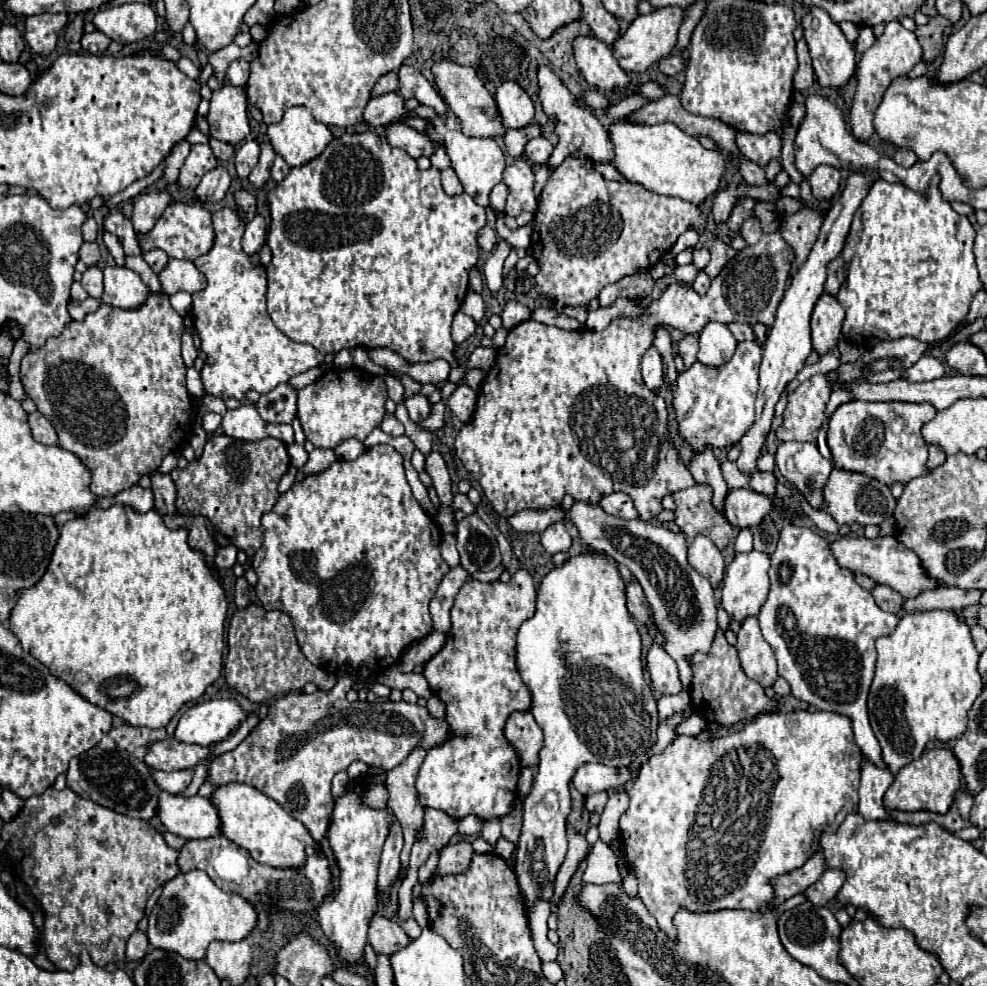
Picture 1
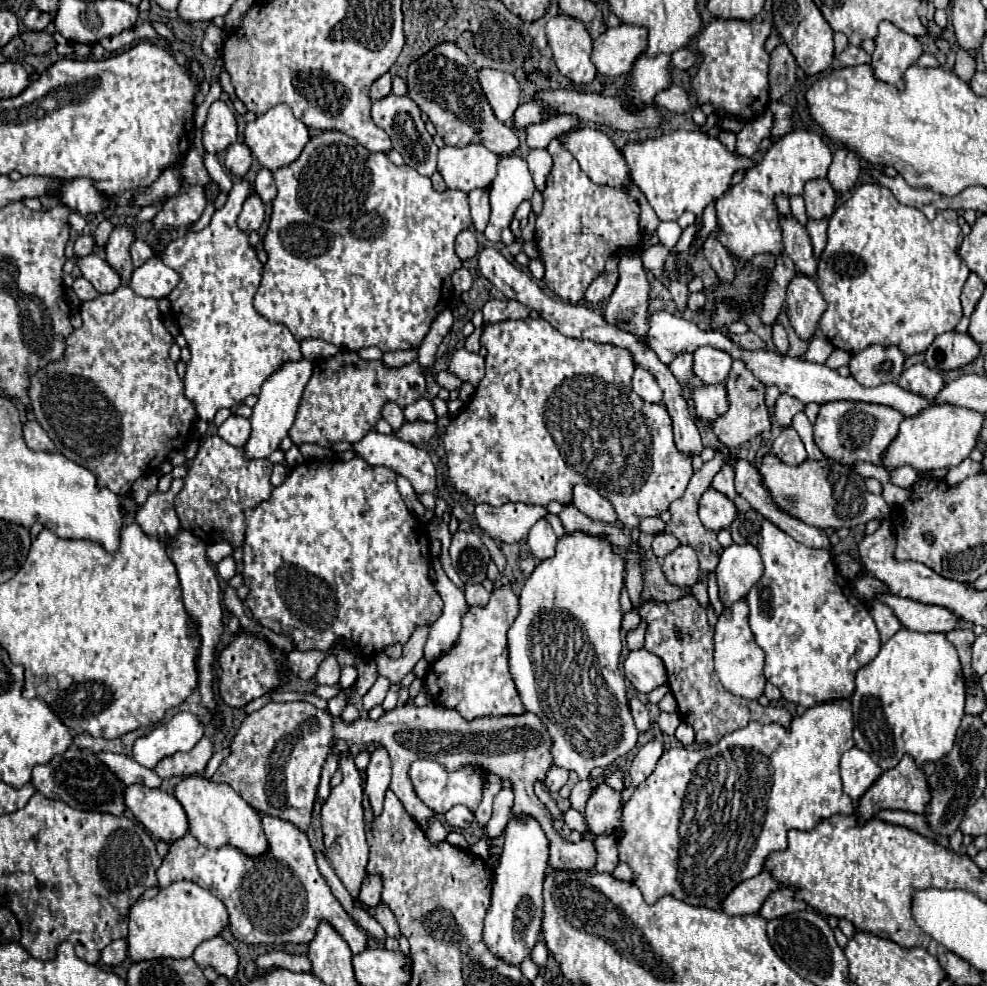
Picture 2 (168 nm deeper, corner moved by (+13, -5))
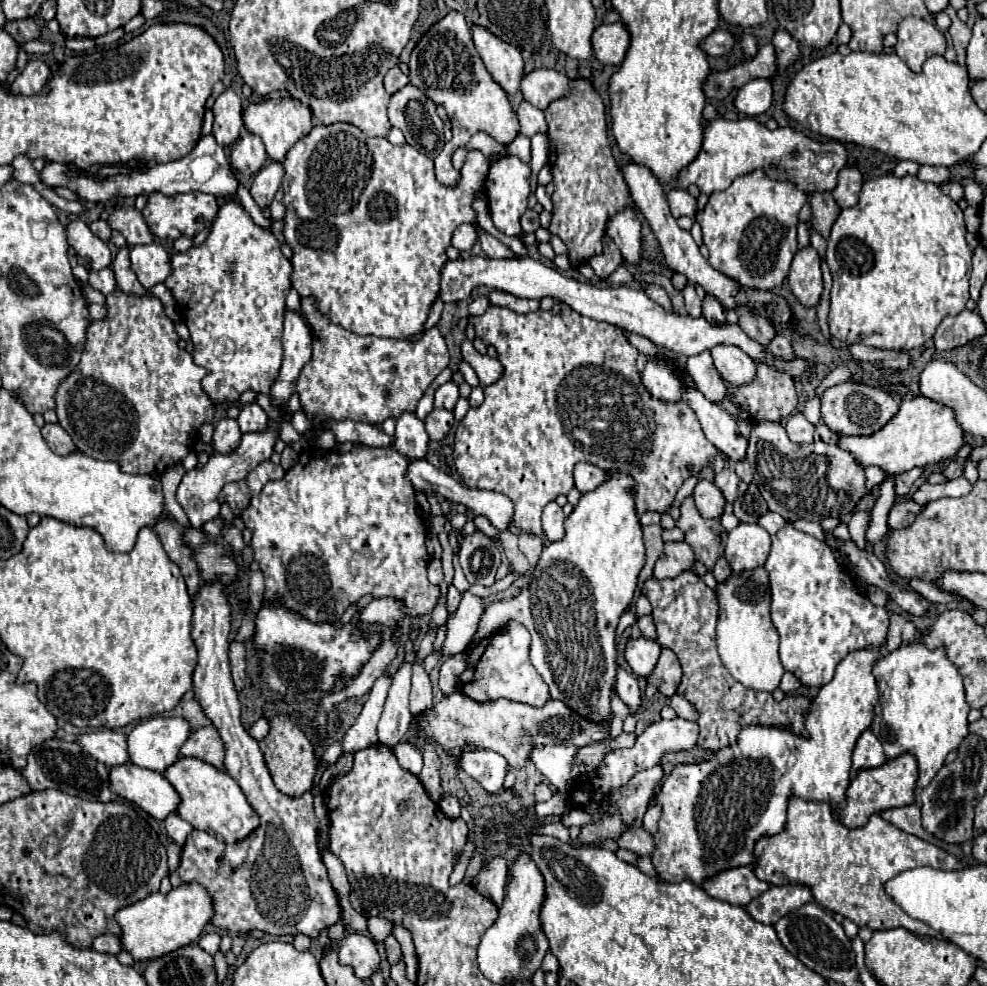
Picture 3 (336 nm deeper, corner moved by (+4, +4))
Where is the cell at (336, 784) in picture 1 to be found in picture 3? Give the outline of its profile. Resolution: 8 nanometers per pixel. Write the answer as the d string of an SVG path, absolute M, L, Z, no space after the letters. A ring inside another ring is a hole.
M390 933L390 935L384 939L384 945L386 945L386 957L388 957L388 961L390 961L390 963L396 963L396 961L400 959L400 955L402 955L400 943L398 943L396 937Z

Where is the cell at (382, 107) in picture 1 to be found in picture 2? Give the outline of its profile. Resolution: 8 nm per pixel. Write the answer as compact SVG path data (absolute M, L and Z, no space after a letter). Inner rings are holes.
M389 94L377 102L373 102L373 120L379 128L383 128L391 142L393 142L393 148L403 156L405 164L415 168L419 174L423 176L431 176L435 170L437 170L437 146L433 142L433 136L429 136L429 132L425 130L425 122L421 120L421 110L419 106L409 98L409 96L395 96L395 94ZM395 116L397 116L397 132L393 130L393 122L395 122Z

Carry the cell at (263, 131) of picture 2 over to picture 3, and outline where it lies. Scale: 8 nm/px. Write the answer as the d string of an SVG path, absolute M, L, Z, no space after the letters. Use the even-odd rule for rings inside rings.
M282 97L282 99L268 99L264 103L250 103L244 109L244 125L248 131L252 131L254 135L258 135L264 145L266 145L266 153L272 161L284 161L288 149L300 141L302 137L306 137L312 131L312 113L306 105L302 105L298 99L292 97Z

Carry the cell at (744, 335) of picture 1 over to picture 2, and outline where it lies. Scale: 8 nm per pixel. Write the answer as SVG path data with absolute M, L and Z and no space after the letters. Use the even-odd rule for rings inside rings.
M745 332L745 334L739 334L739 336L735 334L735 336L729 336L729 338L735 340L737 344L741 344L747 350L763 350L765 348L765 342L753 332Z

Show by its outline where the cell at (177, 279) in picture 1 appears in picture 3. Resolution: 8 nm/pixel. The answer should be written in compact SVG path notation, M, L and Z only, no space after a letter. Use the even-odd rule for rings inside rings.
M160 243L132 247L130 261L144 289L152 289L158 283L164 283L166 277L172 273L170 255Z

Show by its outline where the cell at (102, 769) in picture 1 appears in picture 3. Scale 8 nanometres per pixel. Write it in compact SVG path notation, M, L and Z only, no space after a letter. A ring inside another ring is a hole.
M50 739L44 745L38 745L28 757L26 769L20 771L28 781L32 791L58 789L68 795L82 797L86 801L116 801L118 795L110 789L110 767L92 759L78 743L64 739Z

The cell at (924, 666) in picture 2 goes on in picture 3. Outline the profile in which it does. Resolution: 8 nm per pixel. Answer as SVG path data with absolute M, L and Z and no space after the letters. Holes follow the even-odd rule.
M926 631L920 633L918 639L900 645L896 651L884 653L872 669L880 691L870 731L882 743L888 759L902 753L912 753L918 759L918 787L926 787L932 781L944 765L946 755L968 735L966 717L970 713L964 683L956 665L952 665L944 647L928 649L922 641L924 635Z

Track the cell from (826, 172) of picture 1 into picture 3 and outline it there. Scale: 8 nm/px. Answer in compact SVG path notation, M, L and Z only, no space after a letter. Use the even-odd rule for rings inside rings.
M832 191L814 193L814 195L810 197L810 205L812 205L812 223L814 223L816 231L818 231L822 237L828 237L834 221L838 219L840 205L838 205L836 199L832 197Z

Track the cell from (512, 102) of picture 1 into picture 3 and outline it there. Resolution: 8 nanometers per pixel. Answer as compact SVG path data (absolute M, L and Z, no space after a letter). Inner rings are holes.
M472 25L472 39L494 81L508 95L520 93L520 81L524 77L524 61L520 51L504 41L498 41L490 31L478 25Z

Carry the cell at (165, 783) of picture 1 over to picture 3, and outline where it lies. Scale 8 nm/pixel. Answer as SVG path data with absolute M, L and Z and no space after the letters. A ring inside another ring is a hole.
M112 729L84 733L78 737L78 743L82 745L82 749L86 749L86 753L90 753L94 759L98 759L110 767L130 763L128 743L126 743L124 733L118 733Z

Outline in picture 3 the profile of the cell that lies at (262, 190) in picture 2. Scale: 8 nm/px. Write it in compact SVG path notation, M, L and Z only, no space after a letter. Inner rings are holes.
M282 187L276 191L276 197L274 197L274 201L272 201L272 205L270 205L270 213L272 213L272 219L284 219L284 203L282 203L282 197L284 197L284 193L282 193Z

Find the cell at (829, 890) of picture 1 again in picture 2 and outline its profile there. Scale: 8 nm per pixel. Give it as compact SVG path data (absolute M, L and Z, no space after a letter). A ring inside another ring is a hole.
M779 888L763 902L763 906L761 906L761 910L757 914L761 918L765 918L765 920L773 920L773 918L785 916L789 912L799 912L799 910L805 910L805 908L807 908L805 902L793 898L791 888Z

